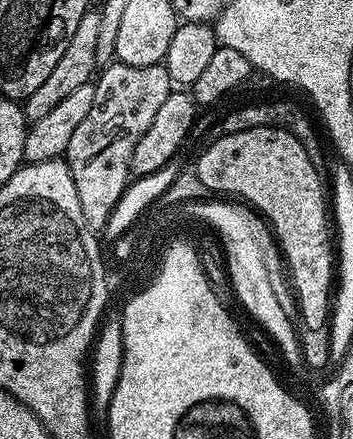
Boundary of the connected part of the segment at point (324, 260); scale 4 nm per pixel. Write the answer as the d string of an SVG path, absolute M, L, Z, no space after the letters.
M275 126L250 128L237 135L214 138L212 142L193 165L199 181L203 183L206 192L239 196L240 200L247 202L268 221L288 269L294 295L301 302L298 314L303 319L303 327L308 332L322 332L329 323L335 285L335 247L332 242L328 242L331 240L333 221L327 208L327 191L322 176L313 167L300 141L291 132Z

